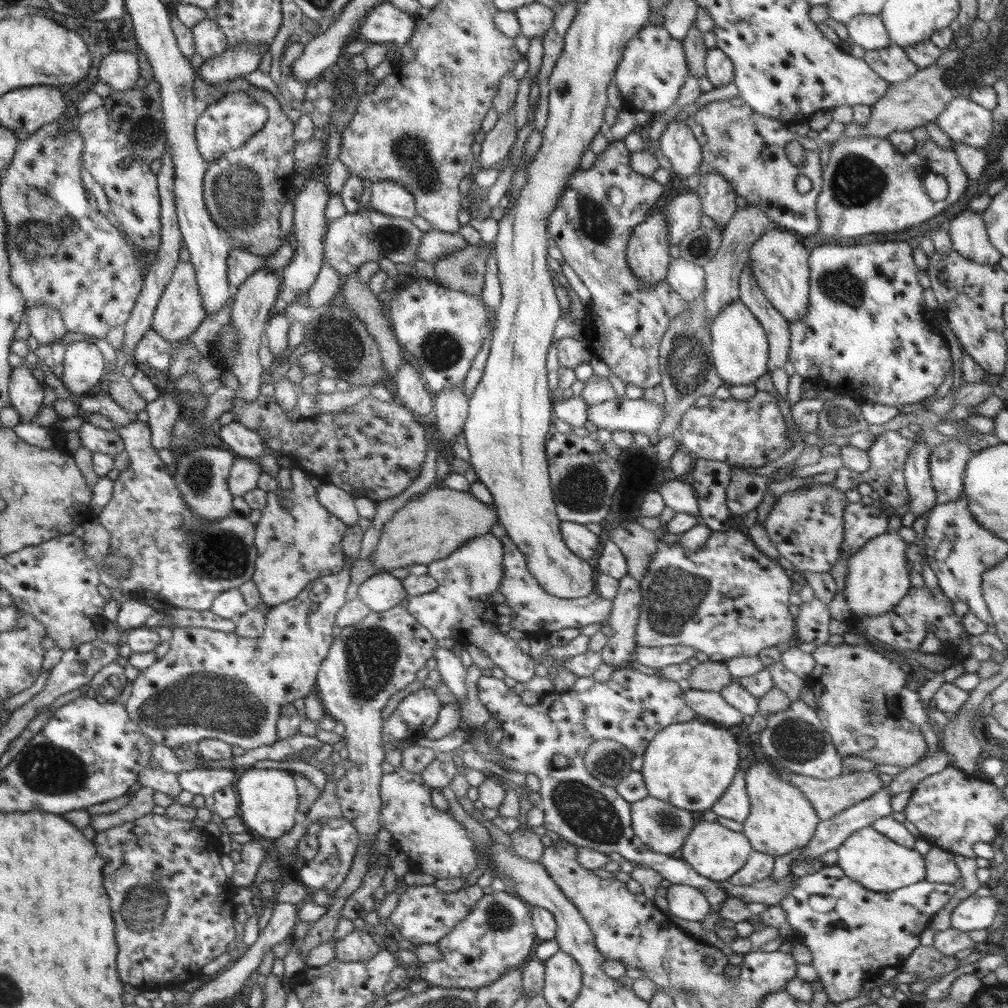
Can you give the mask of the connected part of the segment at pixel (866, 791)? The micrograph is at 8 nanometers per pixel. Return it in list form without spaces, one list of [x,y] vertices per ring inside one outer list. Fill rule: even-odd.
[[[763,756],[750,765],[745,773],[750,812],[740,829],[753,851],[770,856],[782,856],[804,847],[813,838],[817,824],[832,818],[858,801],[875,795],[884,787],[875,771],[843,773],[832,780],[824,780],[784,772],[775,768]]]

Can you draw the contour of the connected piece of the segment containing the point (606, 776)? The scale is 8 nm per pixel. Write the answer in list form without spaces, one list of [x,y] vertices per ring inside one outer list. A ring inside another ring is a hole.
[[[612,739],[595,740],[583,757],[585,769],[606,786],[615,787],[630,774],[635,754]]]

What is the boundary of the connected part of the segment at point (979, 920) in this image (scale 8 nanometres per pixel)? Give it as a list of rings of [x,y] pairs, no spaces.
[[[972,895],[953,908],[951,927],[960,931],[984,930],[992,926],[998,909],[998,901],[993,896]]]

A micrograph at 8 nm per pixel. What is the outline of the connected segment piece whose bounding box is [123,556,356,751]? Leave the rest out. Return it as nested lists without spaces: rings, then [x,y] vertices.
[[[345,556],[342,571],[310,581],[309,585],[296,598],[272,607],[270,614],[267,614],[266,629],[264,630],[264,634],[262,634],[262,638],[240,638],[235,632],[221,632],[202,627],[173,628],[172,639],[168,642],[170,646],[168,653],[158,658],[149,668],[139,670],[138,677],[132,682],[132,694],[130,694],[128,702],[123,705],[126,708],[128,716],[130,716],[130,720],[134,721],[140,727],[140,730],[148,738],[152,739],[153,743],[166,745],[170,748],[180,746],[184,743],[191,745],[204,739],[220,739],[230,744],[231,747],[240,746],[245,751],[258,748],[259,746],[274,744],[279,739],[276,735],[276,722],[278,722],[281,715],[282,706],[287,704],[292,705],[295,700],[304,699],[310,692],[315,691],[314,686],[317,681],[320,665],[325,660],[326,655],[328,655],[330,646],[332,646],[334,640],[332,634],[334,632],[334,624],[336,623],[336,615],[338,615],[340,608],[346,602],[345,597],[351,581],[350,568],[356,562],[354,559],[355,557],[348,558]]]

